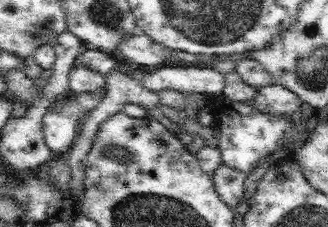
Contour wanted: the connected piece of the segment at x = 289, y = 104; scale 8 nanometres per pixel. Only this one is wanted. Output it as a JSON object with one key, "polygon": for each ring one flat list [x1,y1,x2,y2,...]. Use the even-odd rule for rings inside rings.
{"polygon":[[274,83,272,85,261,87,253,100,253,103,262,113,271,113,272,115,287,115,290,117,296,111,300,111,301,99,282,84]]}

